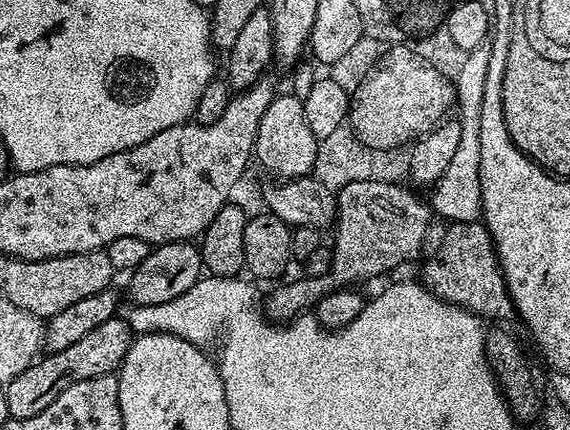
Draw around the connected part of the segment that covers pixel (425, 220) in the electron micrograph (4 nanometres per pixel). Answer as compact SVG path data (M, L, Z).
M359 180L336 191L337 216L332 227L333 263L327 276L301 276L298 282L289 282L269 294L267 314L273 320L292 320L316 307L323 296L336 290L356 287L356 282L388 275L397 265L419 259L421 249L429 238L434 211L428 201L412 194L401 182Z

